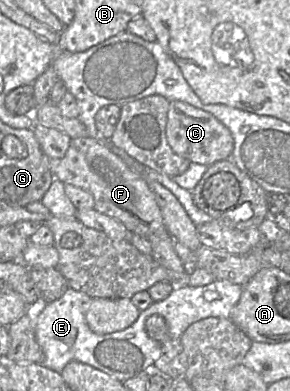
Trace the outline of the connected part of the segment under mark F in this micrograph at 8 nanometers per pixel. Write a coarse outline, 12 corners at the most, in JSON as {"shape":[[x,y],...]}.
{"shape":[[72,138],[55,179],[130,233],[166,229],[146,179],[100,140]]}

